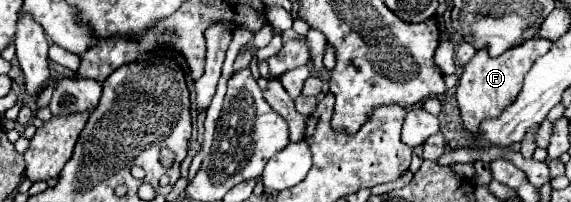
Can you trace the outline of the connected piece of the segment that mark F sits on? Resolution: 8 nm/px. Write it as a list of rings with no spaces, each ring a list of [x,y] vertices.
[[[530,38],[506,52],[502,52],[500,56],[492,58],[488,54],[486,48],[480,48],[474,58],[464,66],[464,72],[460,76],[458,82],[458,90],[456,90],[456,98],[458,98],[458,106],[460,106],[460,116],[464,120],[464,126],[470,134],[478,132],[478,126],[482,120],[486,118],[496,118],[508,104],[512,104],[518,96],[518,92],[522,90],[522,80],[526,76],[526,72],[532,68],[532,62],[546,54],[550,50],[552,42],[542,40],[542,38]]]

